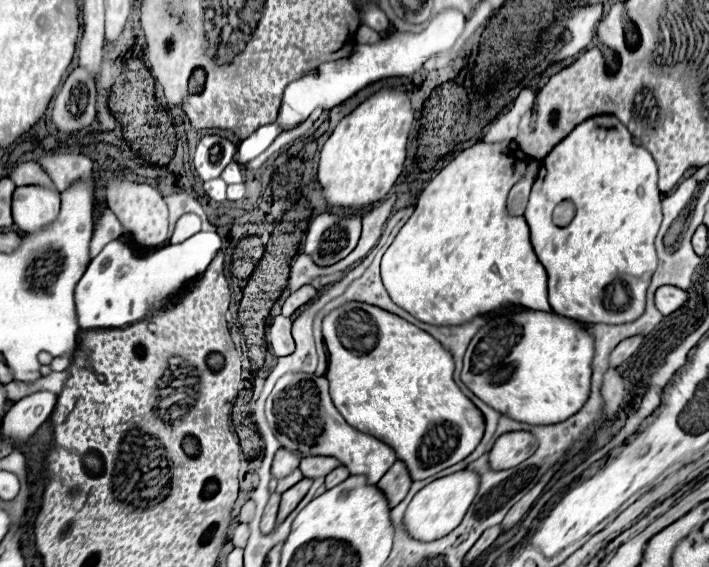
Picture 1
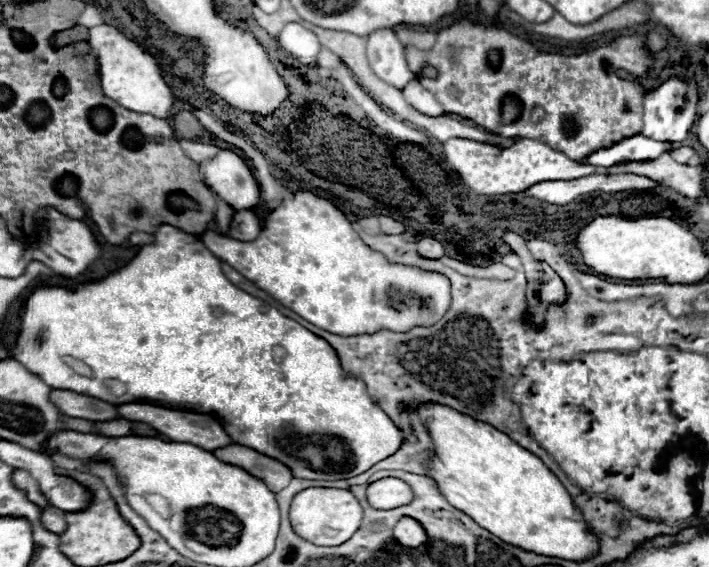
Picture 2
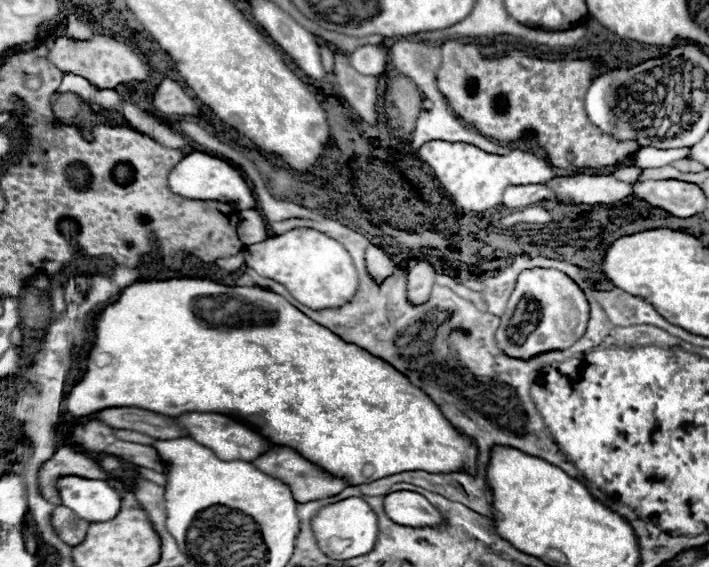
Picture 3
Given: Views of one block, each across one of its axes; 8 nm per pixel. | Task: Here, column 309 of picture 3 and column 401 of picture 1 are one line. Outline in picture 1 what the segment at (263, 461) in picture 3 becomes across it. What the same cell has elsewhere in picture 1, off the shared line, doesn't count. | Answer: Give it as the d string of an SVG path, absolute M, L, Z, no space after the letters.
M396 460L394 466L382 476L382 480L376 486L384 492L390 506L394 508L406 498L410 486L412 486L412 478L410 478L408 468L400 460Z

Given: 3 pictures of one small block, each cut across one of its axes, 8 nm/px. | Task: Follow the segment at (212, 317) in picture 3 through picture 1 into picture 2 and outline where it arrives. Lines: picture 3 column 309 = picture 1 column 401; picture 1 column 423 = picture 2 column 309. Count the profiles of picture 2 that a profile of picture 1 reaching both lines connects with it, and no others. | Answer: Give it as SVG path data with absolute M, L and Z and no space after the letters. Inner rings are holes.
M162 226L154 238L154 244L144 246L132 262L116 272L110 272L104 280L98 282L86 282L80 284L76 290L62 288L62 286L38 286L28 300L24 302L24 308L20 310L20 332L16 342L16 356L22 366L26 366L32 374L40 376L50 388L64 388L78 394L86 394L110 404L160 404L160 406L176 406L176 404L188 404L194 412L206 412L220 420L220 424L226 428L226 432L232 436L234 442L254 448L256 452L262 452L266 456L282 460L286 466L290 466L292 474L296 478L308 478L308 480L342 480L352 478L368 468L372 468L376 462L392 456L402 446L402 440L414 442L414 434L408 432L408 428L398 428L390 416L368 396L366 384L358 376L344 378L340 360L336 360L336 354L332 352L332 346L326 344L326 340L320 340L320 336L306 330L296 320L284 316L278 308L270 306L258 296L252 296L248 292L242 292L236 288L220 270L214 270L214 254L202 244L202 240L190 236L173 226ZM106 380L118 380L126 386L126 392L122 396L110 394Z

